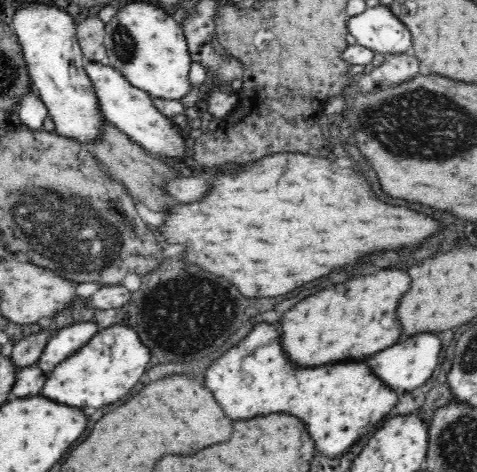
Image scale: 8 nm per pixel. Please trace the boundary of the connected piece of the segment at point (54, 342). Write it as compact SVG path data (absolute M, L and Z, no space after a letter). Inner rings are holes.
M94 322L73 323L68 328L62 328L44 348L44 354L40 356L40 368L48 374L56 368L56 364L60 364L66 356L74 354L76 350L80 350L85 346L92 336L98 333L98 326Z

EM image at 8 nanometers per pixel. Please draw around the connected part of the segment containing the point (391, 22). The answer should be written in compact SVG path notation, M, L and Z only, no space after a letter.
M386 5L368 7L358 16L346 20L355 42L384 54L414 54L412 36L406 25Z

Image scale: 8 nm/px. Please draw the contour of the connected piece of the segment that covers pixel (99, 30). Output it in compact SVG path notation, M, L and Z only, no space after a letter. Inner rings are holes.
M88 17L77 24L77 41L86 61L103 62L107 50L104 44L105 23L98 17Z

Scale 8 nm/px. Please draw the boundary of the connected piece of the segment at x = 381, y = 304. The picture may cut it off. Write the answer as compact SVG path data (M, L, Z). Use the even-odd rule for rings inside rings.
M388 268L372 278L356 278L320 290L318 296L308 298L284 314L282 346L286 354L300 366L322 366L340 360L362 360L364 356L392 346L402 334L400 320L396 318L396 304L408 290L408 284L408 274ZM392 328L394 334L382 334L392 332Z

